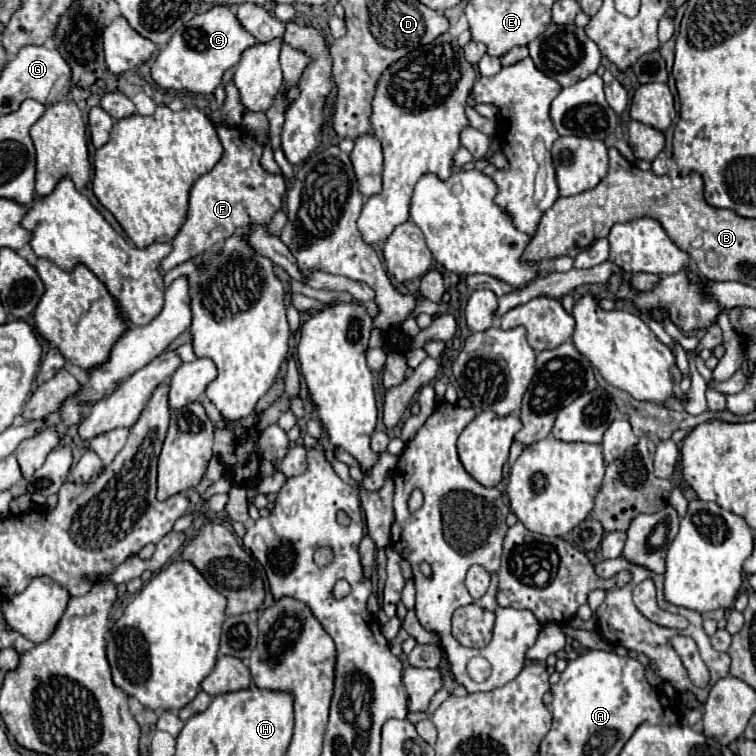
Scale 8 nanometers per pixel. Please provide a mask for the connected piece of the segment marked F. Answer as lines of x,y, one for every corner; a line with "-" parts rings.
218,126
218,136
224,146
224,154
218,164
204,176
200,176
190,188
190,202
186,220
174,236
172,252
160,262
158,270
168,272
174,266
198,258
206,252
212,252
214,246
220,246
228,240
236,230
246,228
248,224
268,224
272,216
282,208
282,200
286,194
286,182
280,174
270,174
260,166
262,146
252,142
252,138
240,130
230,126

